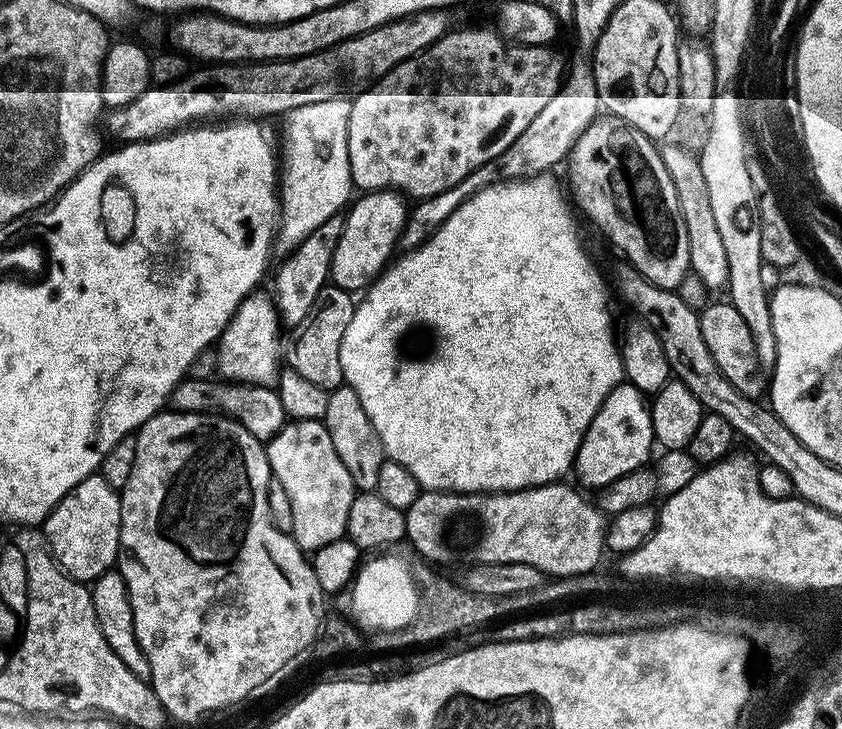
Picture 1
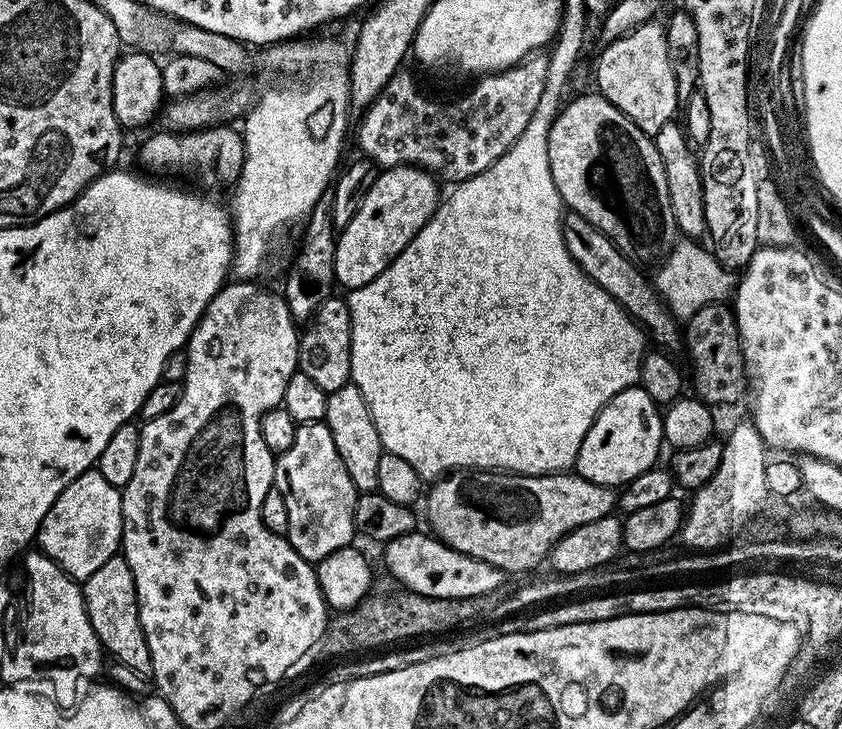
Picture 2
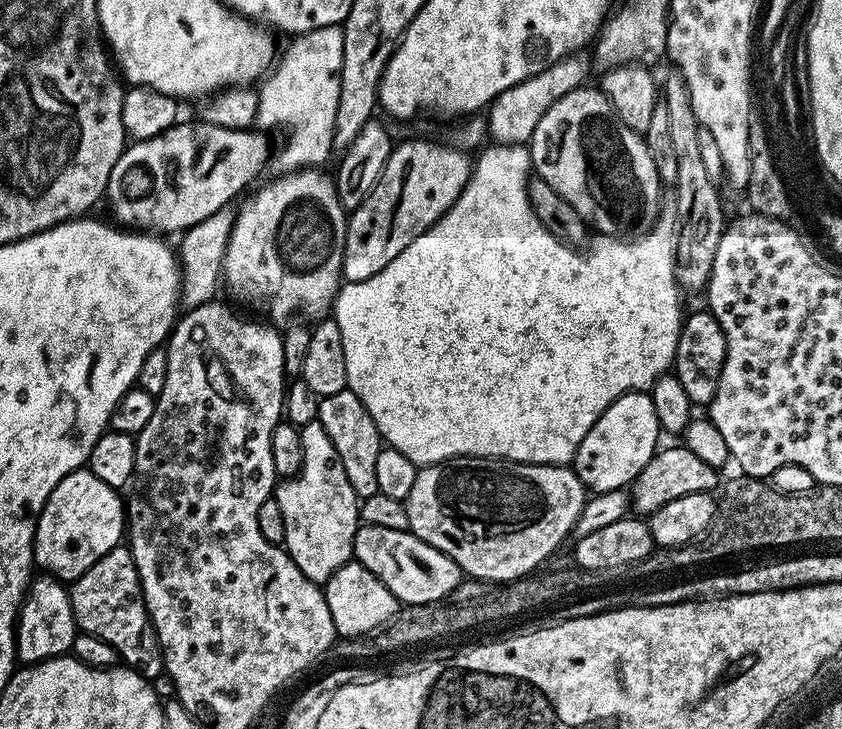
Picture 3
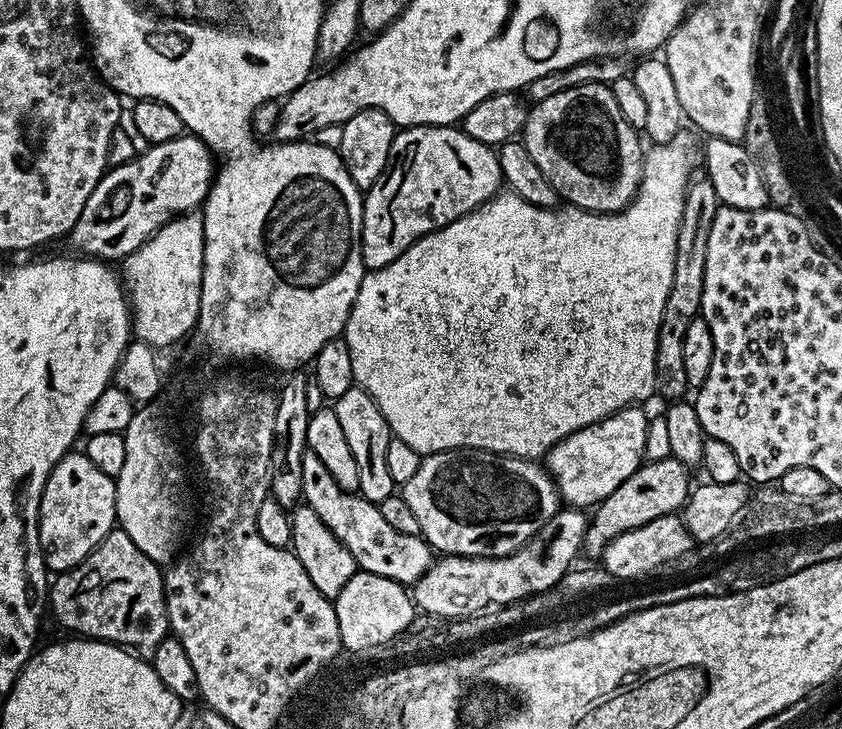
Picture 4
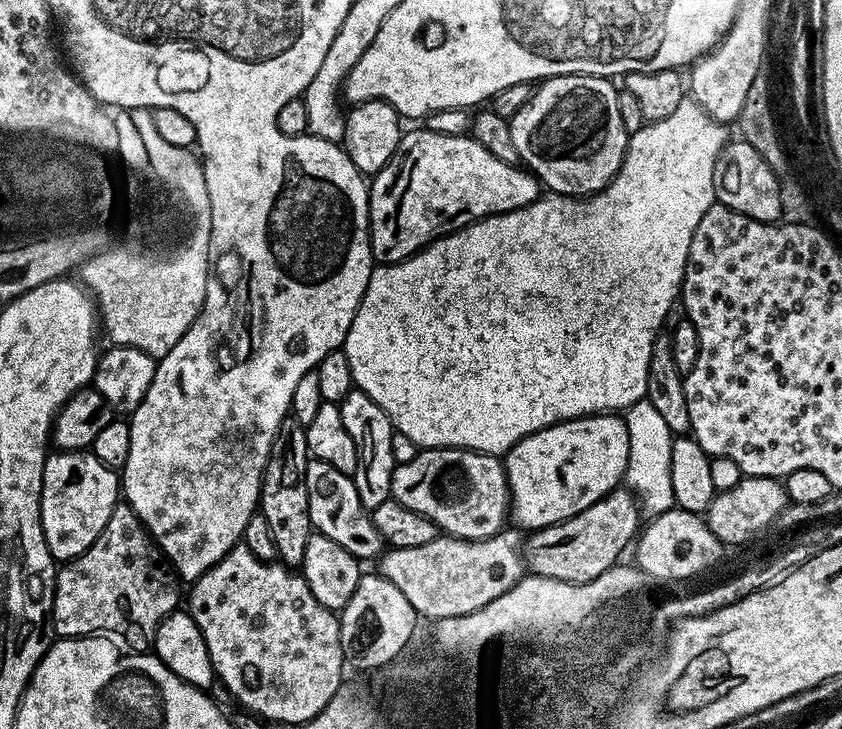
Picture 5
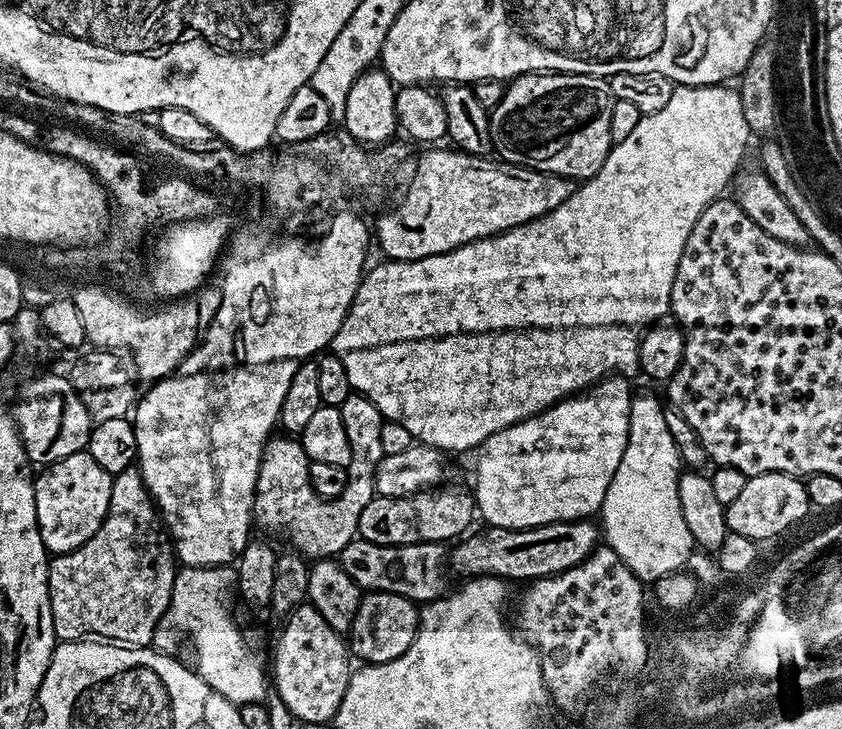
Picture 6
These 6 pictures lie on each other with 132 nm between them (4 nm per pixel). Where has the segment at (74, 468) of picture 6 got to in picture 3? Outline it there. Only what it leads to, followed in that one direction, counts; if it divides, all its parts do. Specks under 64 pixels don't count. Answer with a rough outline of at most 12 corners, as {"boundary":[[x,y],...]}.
{"boundary":[[87,467],[36,518],[35,567],[71,582],[125,535],[126,504]]}

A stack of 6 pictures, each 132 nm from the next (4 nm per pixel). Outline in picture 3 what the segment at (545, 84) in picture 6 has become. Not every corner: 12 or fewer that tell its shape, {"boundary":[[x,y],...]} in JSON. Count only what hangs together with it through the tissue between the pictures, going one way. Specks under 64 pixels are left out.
{"boundary":[[599,87],[546,114],[532,167],[604,238],[643,236],[662,181]]}

